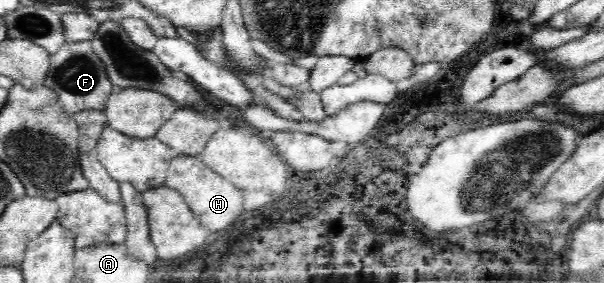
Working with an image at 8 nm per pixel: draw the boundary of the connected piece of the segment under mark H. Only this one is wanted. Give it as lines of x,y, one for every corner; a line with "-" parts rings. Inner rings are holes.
177,154
171,157
164,186
181,193
189,208
210,231
228,227
244,211
240,190
230,180
210,169
199,156

